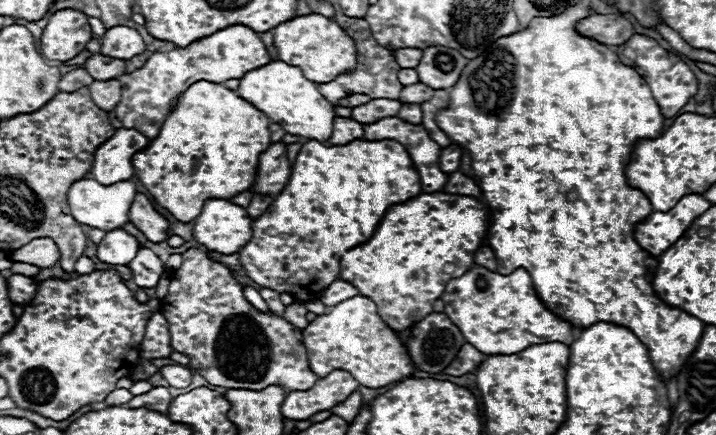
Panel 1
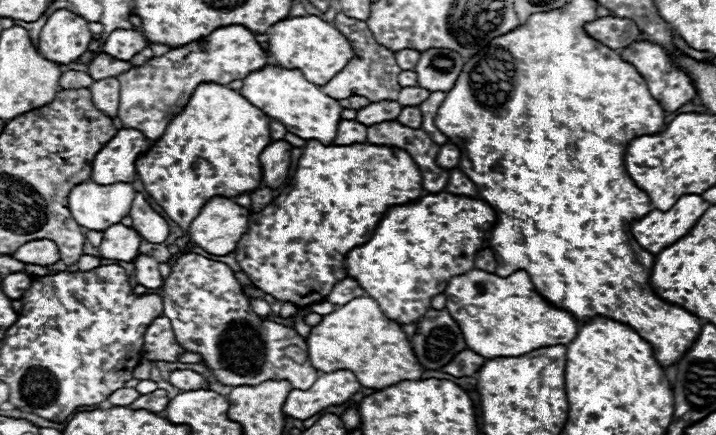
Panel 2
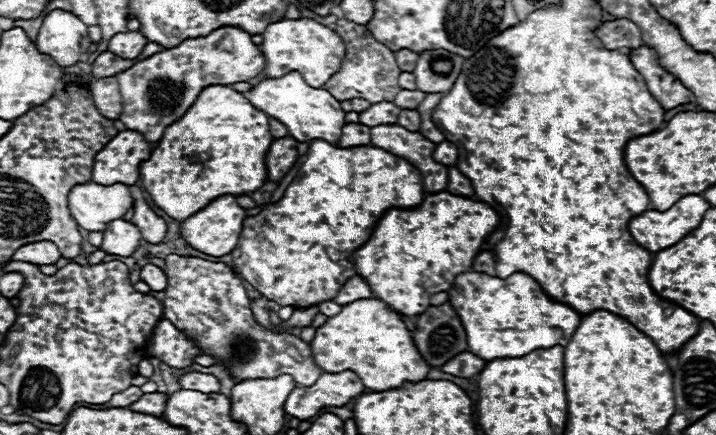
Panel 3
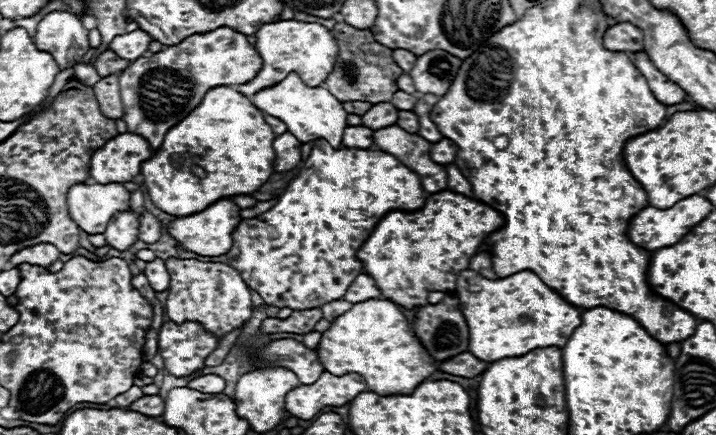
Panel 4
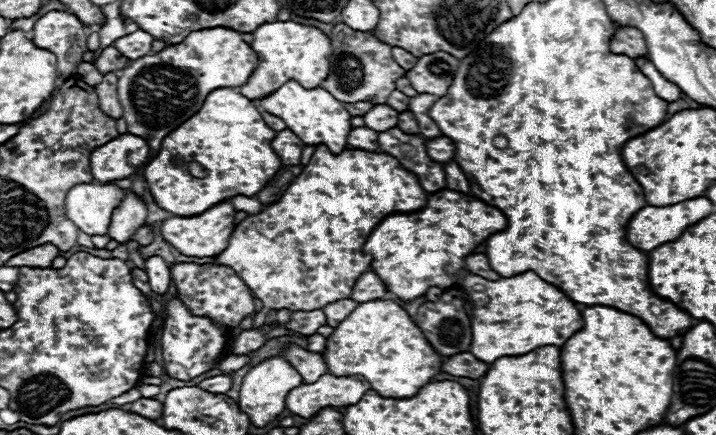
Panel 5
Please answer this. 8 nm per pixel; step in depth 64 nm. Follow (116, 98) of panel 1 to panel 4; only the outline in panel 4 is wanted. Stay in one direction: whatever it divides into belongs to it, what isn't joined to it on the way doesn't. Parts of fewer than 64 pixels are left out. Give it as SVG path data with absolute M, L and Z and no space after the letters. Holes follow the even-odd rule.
M106 76L100 78L94 86L92 86L100 112L104 112L104 116L108 118L120 118L122 112L122 102L120 102L120 90L118 90L118 76Z

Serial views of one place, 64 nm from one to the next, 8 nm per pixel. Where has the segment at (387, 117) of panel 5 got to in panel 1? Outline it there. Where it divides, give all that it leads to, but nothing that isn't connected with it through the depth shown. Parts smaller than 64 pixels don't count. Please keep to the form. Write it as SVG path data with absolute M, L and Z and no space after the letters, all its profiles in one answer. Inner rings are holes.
M386 98L370 100L366 104L360 104L360 106L352 108L352 120L360 122L360 124L376 122L376 120L386 118L386 116L396 116L400 106L402 104L398 100L386 100Z

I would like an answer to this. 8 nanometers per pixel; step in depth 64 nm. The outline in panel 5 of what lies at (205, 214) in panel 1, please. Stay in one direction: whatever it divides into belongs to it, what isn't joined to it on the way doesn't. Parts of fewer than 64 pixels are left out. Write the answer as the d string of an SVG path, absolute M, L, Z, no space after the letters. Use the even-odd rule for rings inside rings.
M220 202L220 204L214 204L212 208L204 210L202 214L196 214L196 216L188 216L188 218L184 218L184 216L172 216L172 218L168 218L160 226L160 234L174 248L178 248L186 256L198 256L198 258L218 256L228 246L230 234L234 230L234 216L236 216L234 206L230 202Z

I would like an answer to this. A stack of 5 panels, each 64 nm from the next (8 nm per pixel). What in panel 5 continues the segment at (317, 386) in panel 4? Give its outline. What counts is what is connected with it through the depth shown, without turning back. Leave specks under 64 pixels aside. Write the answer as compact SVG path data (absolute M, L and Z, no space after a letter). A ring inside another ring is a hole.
M324 374L314 384L300 384L286 396L286 408L302 418L312 418L326 406L352 406L370 390L362 376L334 376Z

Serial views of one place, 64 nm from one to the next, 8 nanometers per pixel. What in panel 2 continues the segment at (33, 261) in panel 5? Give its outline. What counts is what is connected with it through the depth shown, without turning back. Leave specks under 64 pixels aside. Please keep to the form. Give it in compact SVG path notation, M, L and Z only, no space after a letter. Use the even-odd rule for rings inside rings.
M32 240L24 246L20 246L12 258L24 262L24 264L38 264L38 266L52 266L60 260L60 252L52 240Z

